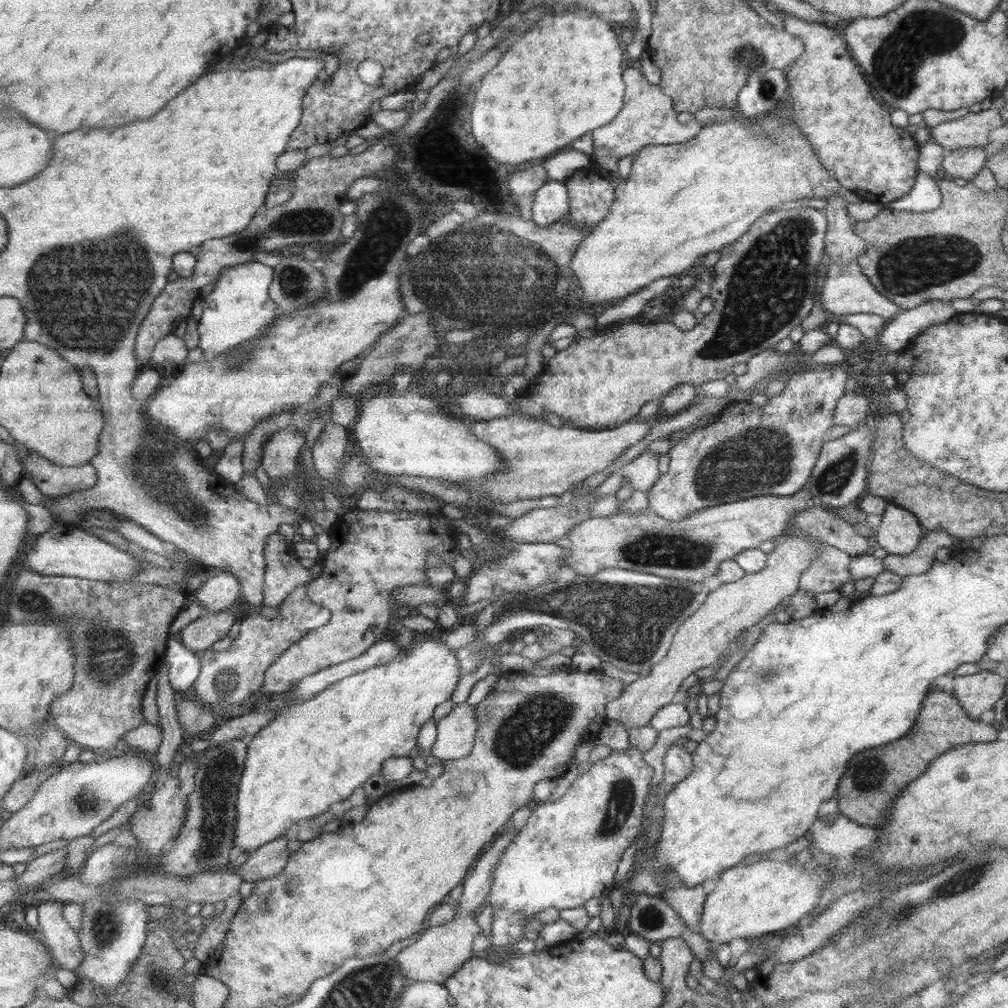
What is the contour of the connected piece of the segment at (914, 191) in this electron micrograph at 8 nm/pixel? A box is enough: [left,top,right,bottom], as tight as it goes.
[884,170,941,212]

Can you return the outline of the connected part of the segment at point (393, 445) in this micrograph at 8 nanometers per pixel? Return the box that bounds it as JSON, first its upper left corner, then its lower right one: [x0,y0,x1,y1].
[354,383,504,488]

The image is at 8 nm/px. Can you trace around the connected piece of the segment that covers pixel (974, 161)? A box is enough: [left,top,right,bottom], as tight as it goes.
[942,147,988,180]

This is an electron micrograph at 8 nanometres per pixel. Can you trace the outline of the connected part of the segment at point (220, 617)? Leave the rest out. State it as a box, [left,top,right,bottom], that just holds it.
[181,608,236,654]

